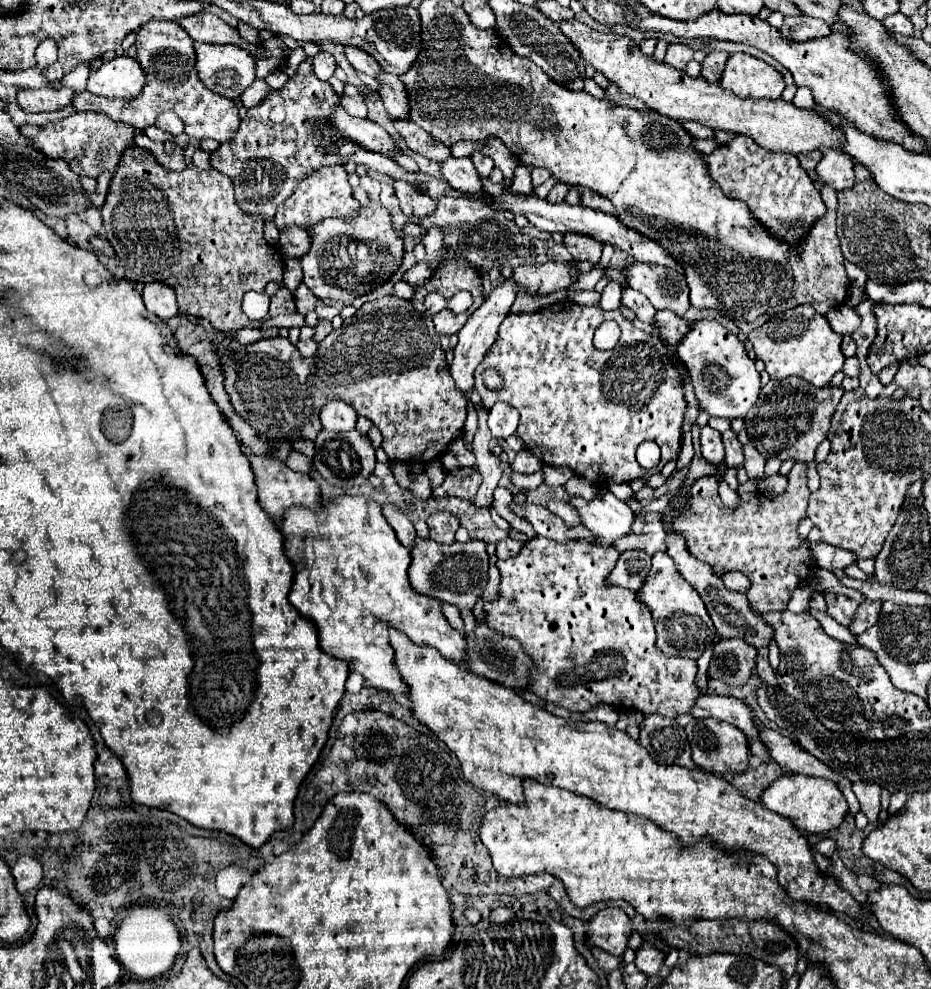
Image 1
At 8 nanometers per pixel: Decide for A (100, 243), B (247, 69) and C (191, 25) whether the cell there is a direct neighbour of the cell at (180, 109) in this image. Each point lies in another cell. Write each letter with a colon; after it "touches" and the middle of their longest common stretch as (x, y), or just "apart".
A: apart
B: touches (200, 78)
C: touches (185, 31)

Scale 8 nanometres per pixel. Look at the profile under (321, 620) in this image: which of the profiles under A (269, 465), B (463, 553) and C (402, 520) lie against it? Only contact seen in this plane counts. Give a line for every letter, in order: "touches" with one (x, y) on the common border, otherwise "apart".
A: touches (301, 505)
B: touches (415, 589)
C: touches (394, 530)

